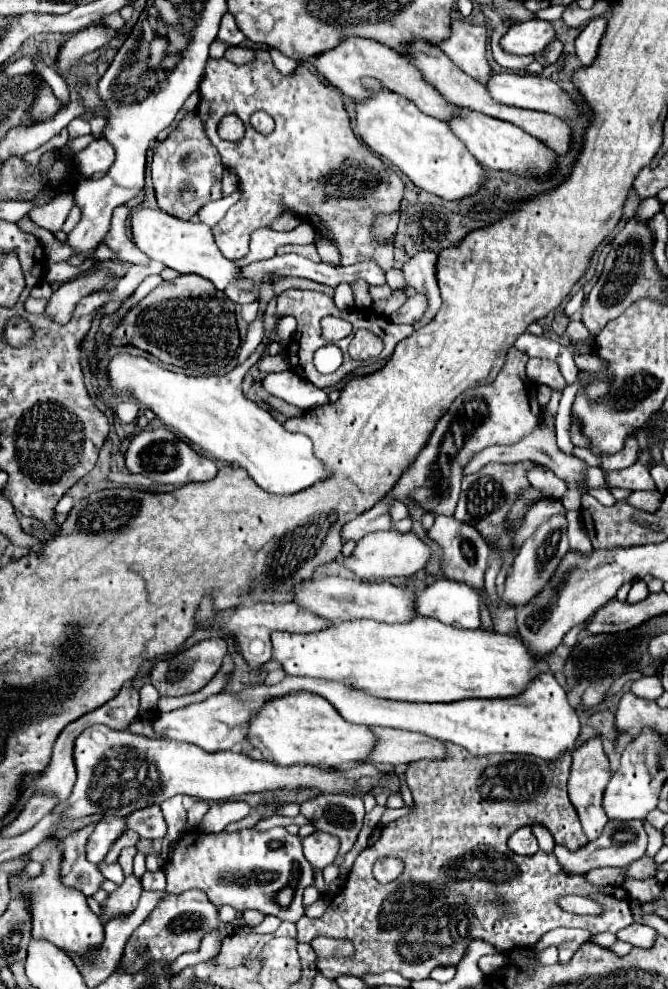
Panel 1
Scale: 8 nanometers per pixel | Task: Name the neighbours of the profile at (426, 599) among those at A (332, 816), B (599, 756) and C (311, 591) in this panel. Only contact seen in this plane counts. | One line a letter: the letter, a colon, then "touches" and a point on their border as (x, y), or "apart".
A: apart
B: apart
C: touches (415, 604)

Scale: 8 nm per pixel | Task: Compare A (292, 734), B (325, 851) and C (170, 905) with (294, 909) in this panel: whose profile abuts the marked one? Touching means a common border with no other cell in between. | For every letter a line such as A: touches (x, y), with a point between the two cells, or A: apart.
A: apart
B: touches (304, 855)
C: touches (196, 889)

